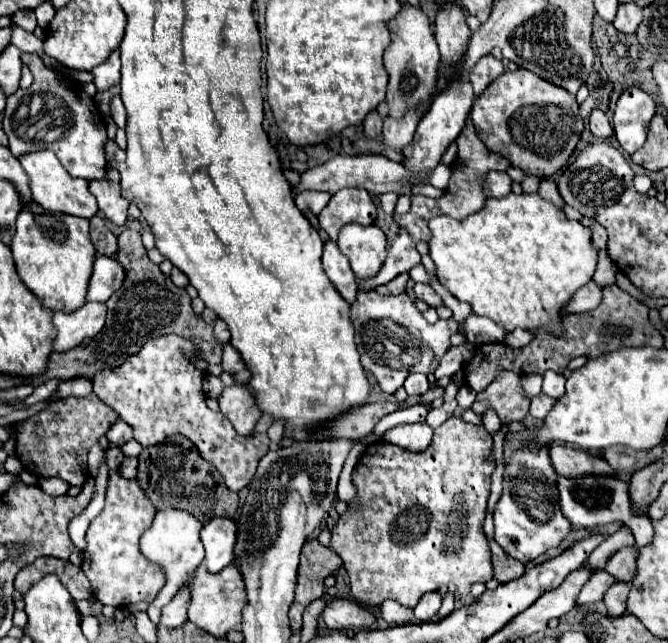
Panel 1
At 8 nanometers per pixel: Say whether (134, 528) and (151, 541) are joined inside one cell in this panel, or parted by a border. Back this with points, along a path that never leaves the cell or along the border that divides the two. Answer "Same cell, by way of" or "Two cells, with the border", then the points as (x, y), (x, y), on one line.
Two cells, with the border (157, 596), (165, 584), (165, 574), (158, 568), (158, 565), (146, 560), (146, 557), (142, 556), (139, 543), (143, 533), (151, 526), (158, 512)

